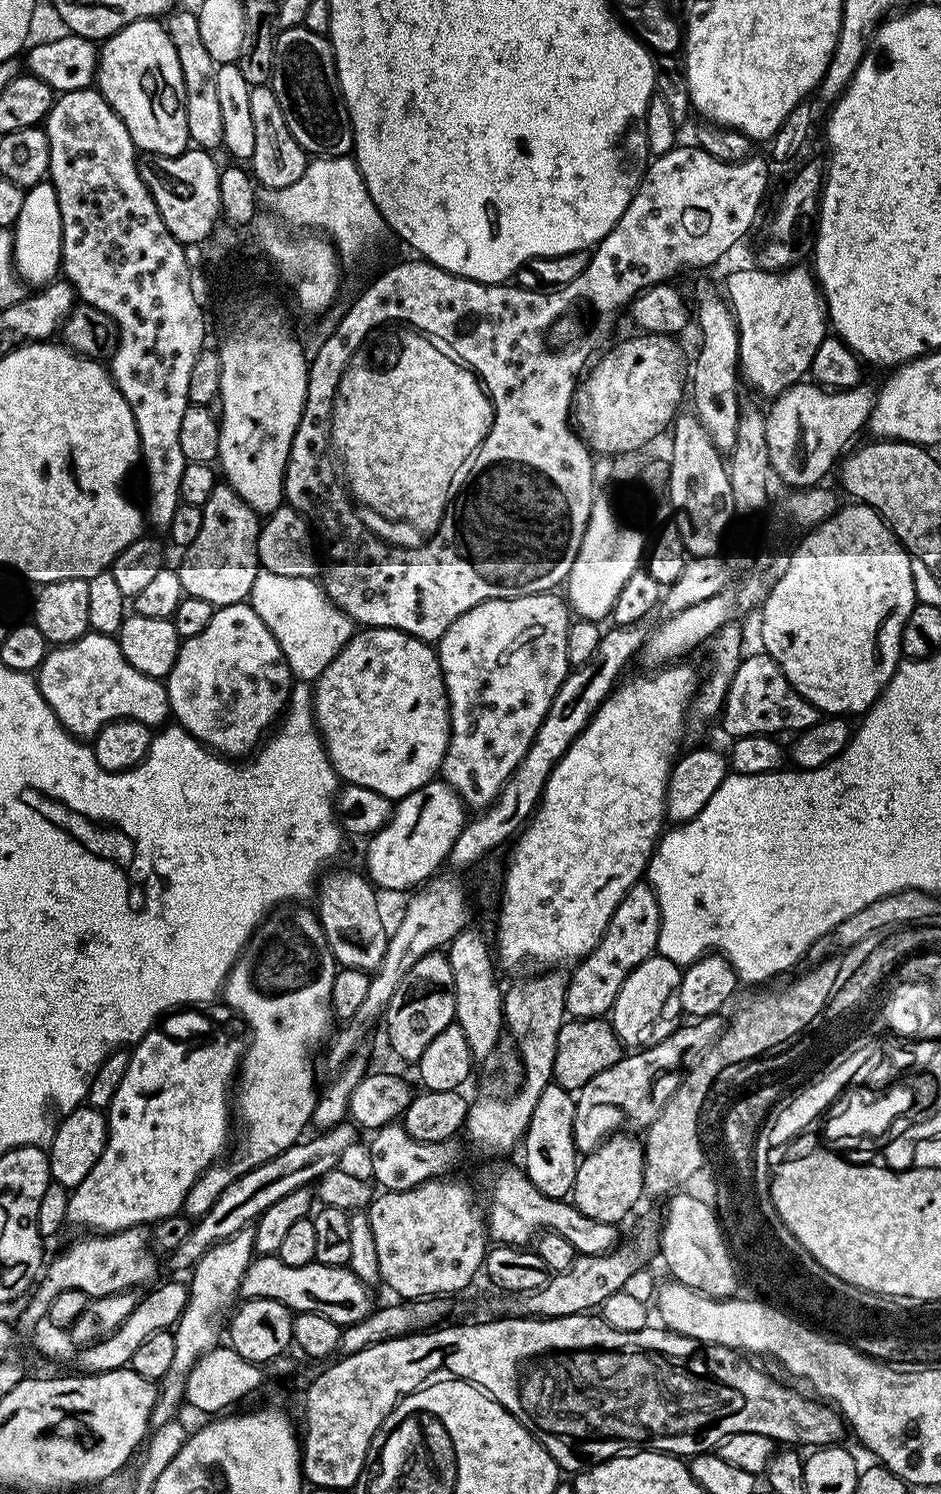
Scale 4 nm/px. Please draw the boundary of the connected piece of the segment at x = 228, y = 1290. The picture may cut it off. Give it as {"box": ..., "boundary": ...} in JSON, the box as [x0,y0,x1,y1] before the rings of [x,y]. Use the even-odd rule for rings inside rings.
{"box":[149,1227,256,1430],"boundary":[[[255,1227],[243,1228],[231,1239],[208,1248],[192,1269],[190,1274],[192,1280],[189,1279],[188,1282],[186,1310],[180,1315],[179,1322],[172,1332],[175,1338],[174,1360],[170,1362],[168,1371],[159,1381],[154,1410],[151,1411],[149,1424],[151,1429],[155,1430],[164,1426],[166,1422],[170,1422],[179,1415],[178,1408],[181,1402],[185,1401],[188,1382],[193,1370],[199,1364],[201,1357],[219,1345],[222,1338],[220,1318],[224,1310],[239,1297],[241,1280],[256,1254],[255,1246]]]}

